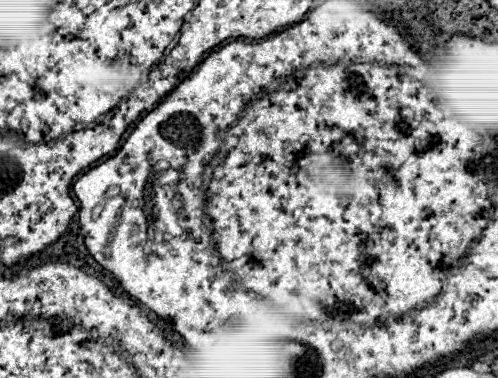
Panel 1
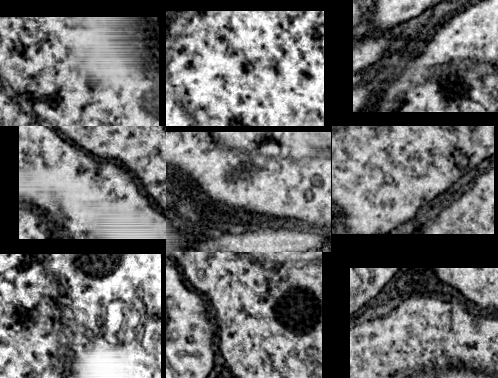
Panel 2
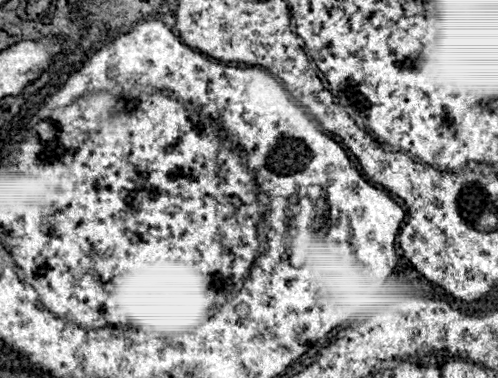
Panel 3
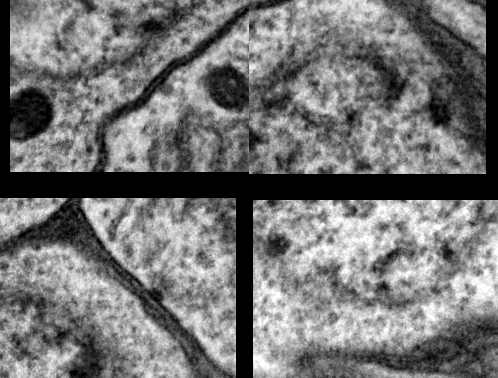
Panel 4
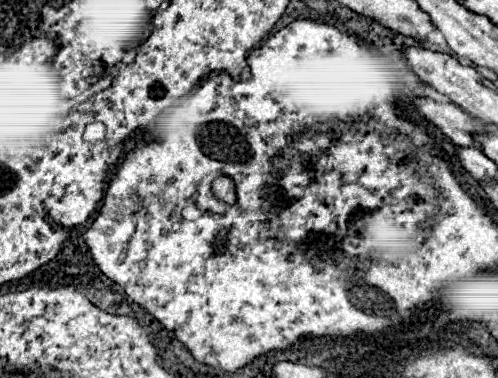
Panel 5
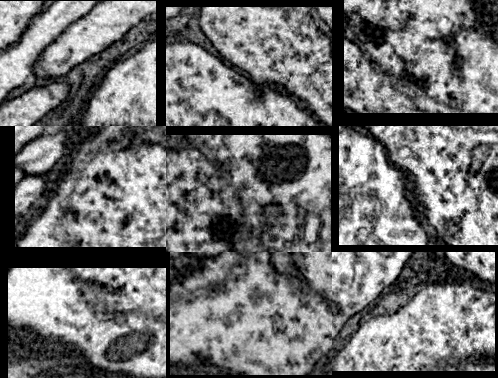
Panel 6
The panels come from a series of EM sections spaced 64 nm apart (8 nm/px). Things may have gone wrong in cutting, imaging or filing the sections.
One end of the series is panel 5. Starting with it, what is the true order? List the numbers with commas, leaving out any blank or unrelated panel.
5, 6, 2, 4, 3, 1

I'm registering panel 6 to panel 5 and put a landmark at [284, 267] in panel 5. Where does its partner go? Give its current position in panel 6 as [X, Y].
[222, 283]

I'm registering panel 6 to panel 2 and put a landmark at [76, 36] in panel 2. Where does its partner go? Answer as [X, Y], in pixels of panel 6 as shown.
[438, 13]

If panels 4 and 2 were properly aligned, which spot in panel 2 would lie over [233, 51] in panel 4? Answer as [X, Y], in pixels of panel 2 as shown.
[131, 205]

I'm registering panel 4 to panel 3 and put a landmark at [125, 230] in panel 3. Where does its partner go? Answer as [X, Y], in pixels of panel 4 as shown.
[369, 206]

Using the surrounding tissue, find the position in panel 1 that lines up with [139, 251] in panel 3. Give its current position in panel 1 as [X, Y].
[337, 233]

